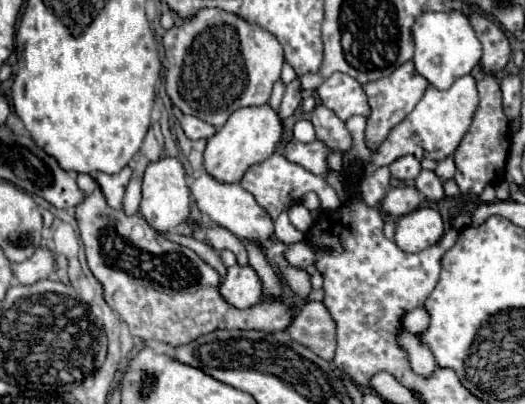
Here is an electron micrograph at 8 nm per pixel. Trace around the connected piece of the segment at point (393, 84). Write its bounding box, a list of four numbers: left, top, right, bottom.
[363,60,429,148]

